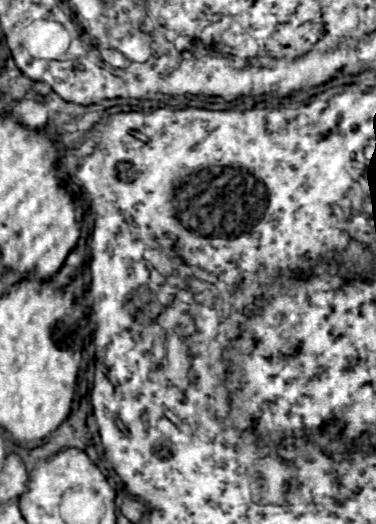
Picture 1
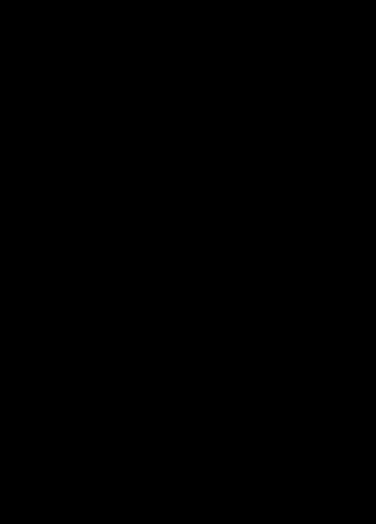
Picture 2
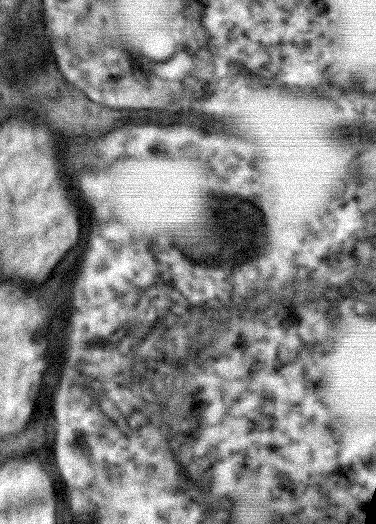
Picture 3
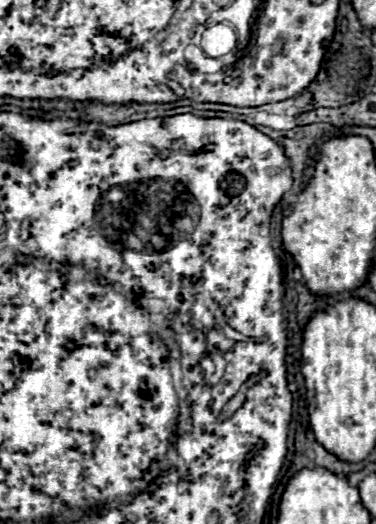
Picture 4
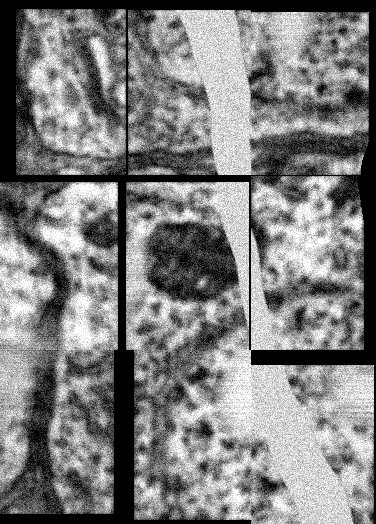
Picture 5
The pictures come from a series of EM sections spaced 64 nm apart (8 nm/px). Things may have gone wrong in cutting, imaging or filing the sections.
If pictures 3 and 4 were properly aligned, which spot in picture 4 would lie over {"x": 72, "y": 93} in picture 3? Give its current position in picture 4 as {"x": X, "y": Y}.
{"x": 298, "y": 96}

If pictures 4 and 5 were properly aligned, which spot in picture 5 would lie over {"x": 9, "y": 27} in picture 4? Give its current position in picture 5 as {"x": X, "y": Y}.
{"x": 360, "y": 69}

